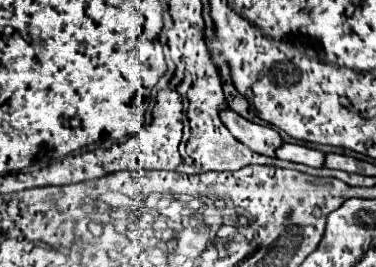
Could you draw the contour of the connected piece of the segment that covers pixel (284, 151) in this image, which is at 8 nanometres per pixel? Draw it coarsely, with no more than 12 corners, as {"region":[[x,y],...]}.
{"region":[[288,144],[276,148],[276,158],[322,168],[322,152]]}

